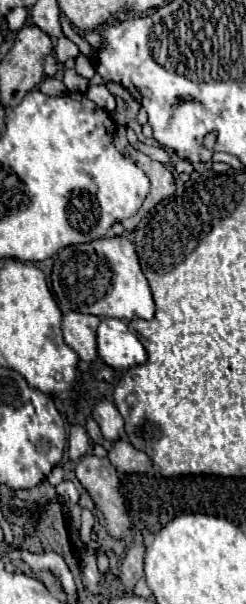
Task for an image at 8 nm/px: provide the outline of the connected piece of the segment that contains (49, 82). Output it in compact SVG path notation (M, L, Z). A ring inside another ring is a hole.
M54 76L52 78L46 78L38 88L40 88L42 94L48 94L48 96L60 96L60 94L66 92L64 82L60 78L54 78Z

